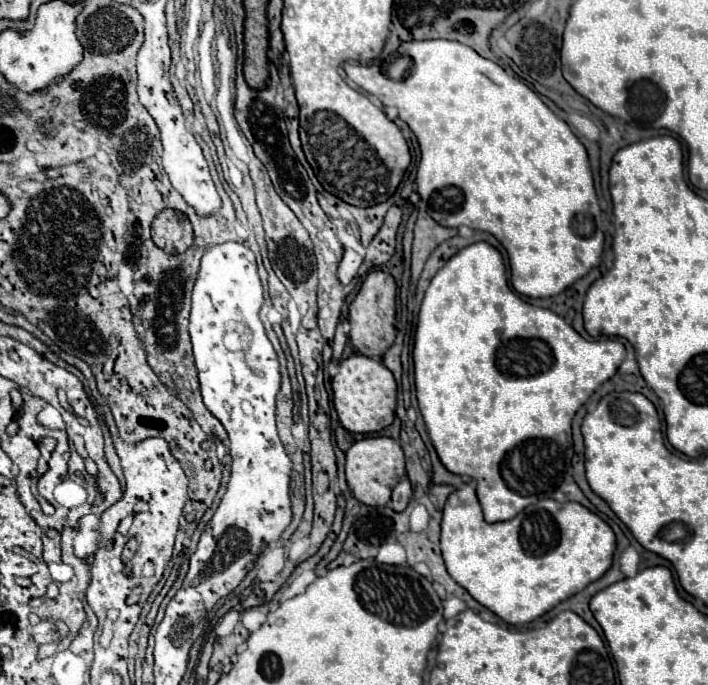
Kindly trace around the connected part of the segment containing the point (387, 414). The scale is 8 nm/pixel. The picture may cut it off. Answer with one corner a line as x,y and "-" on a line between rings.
356,352
350,358
342,360
338,374
332,378
332,392
334,392
334,408
338,420
348,432
360,432
360,434
380,432
394,422
396,380
392,372
374,358

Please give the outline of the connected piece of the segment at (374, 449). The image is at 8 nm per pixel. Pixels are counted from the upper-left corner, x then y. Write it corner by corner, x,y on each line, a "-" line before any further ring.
364,438
352,444
346,452
346,482
354,498
366,506
386,506
390,502
392,488
400,482
402,476
406,476
404,452
400,444
392,438

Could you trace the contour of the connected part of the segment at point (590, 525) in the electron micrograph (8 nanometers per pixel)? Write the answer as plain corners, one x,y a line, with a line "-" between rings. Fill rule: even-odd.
466,484
454,490
442,512
442,534
440,534
442,558
448,574
456,584
460,584
468,594
500,616
506,624
523,627
530,620
552,610
562,600
584,590
588,584
598,580
612,564
612,554
616,548
616,536
612,528
594,512
576,502
556,502
550,498
540,500
536,506
528,506
518,516
506,522
486,524
482,518
482,508
478,504
474,486

